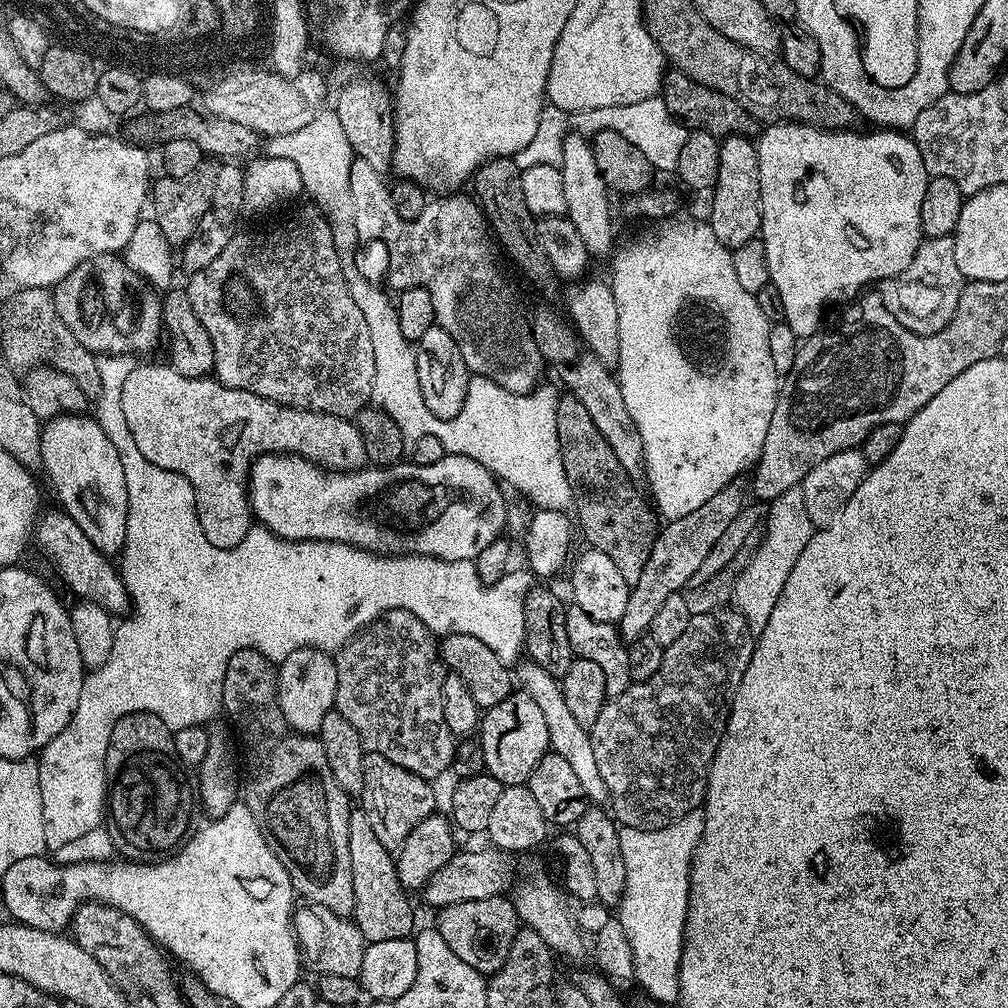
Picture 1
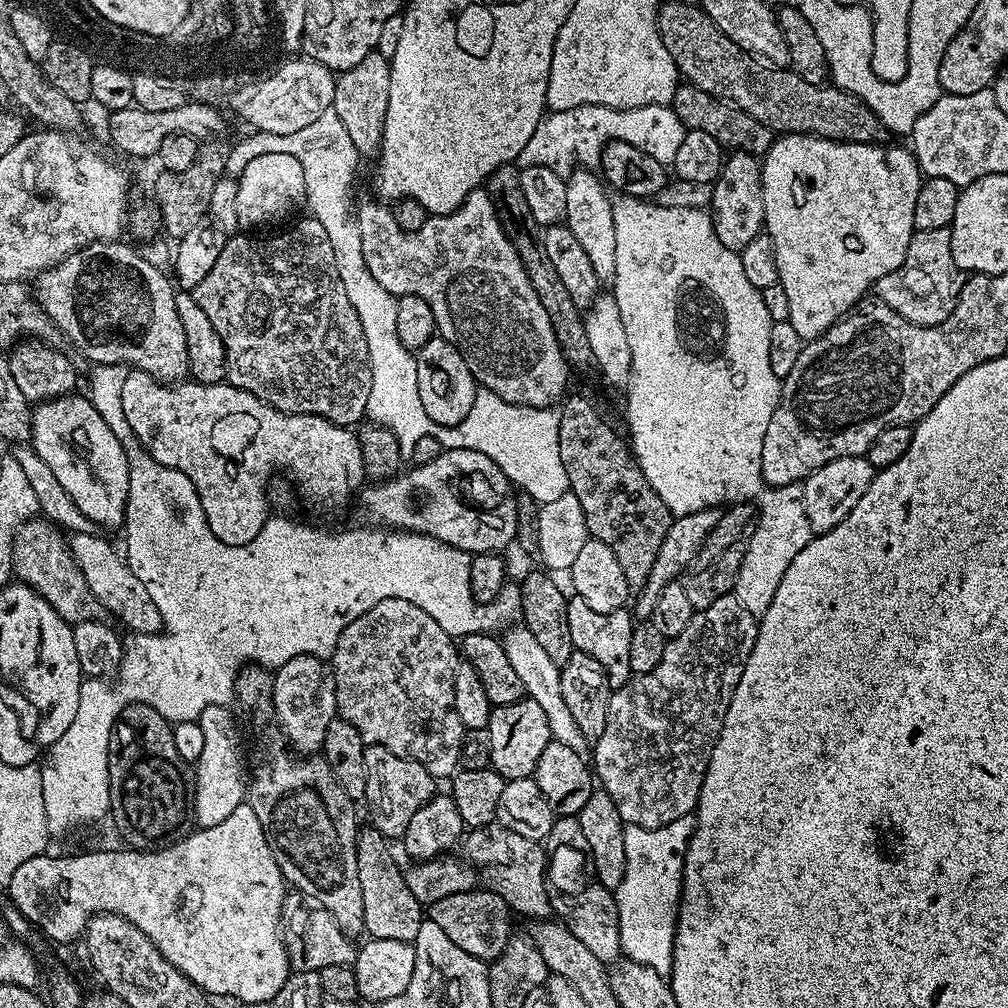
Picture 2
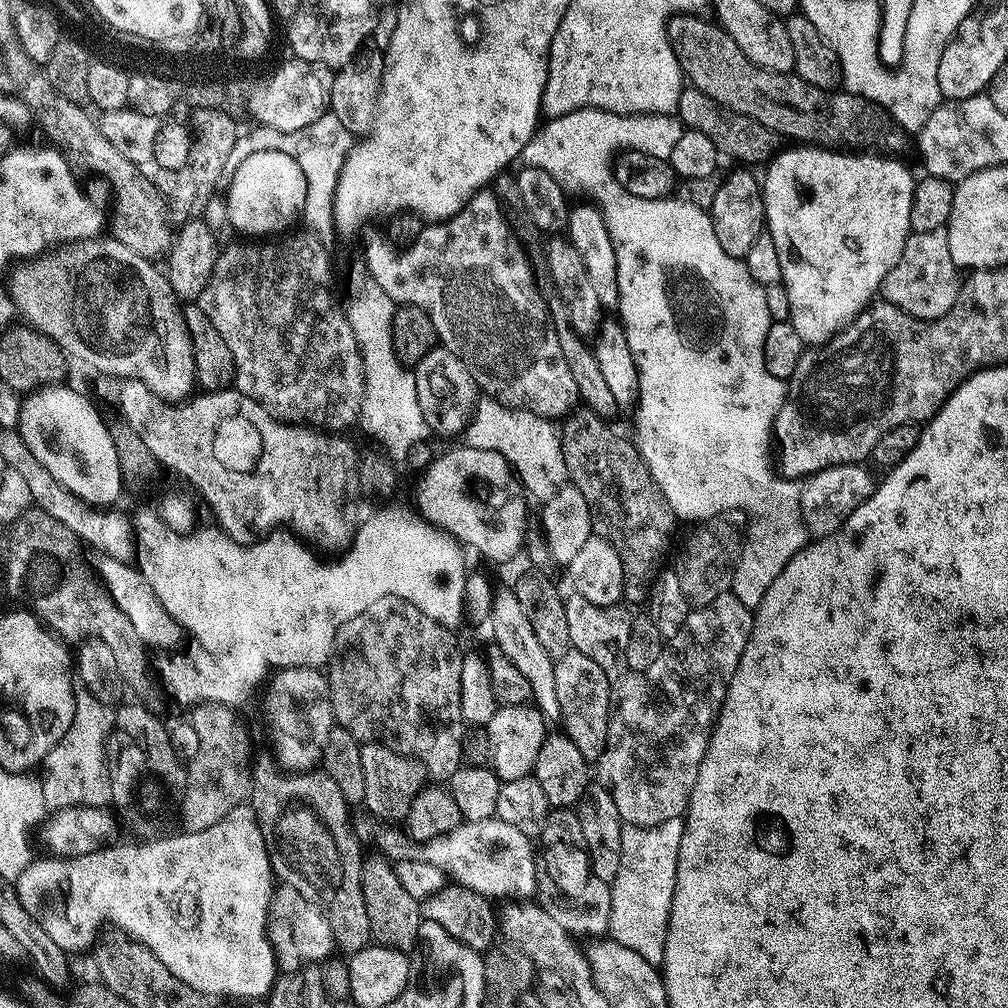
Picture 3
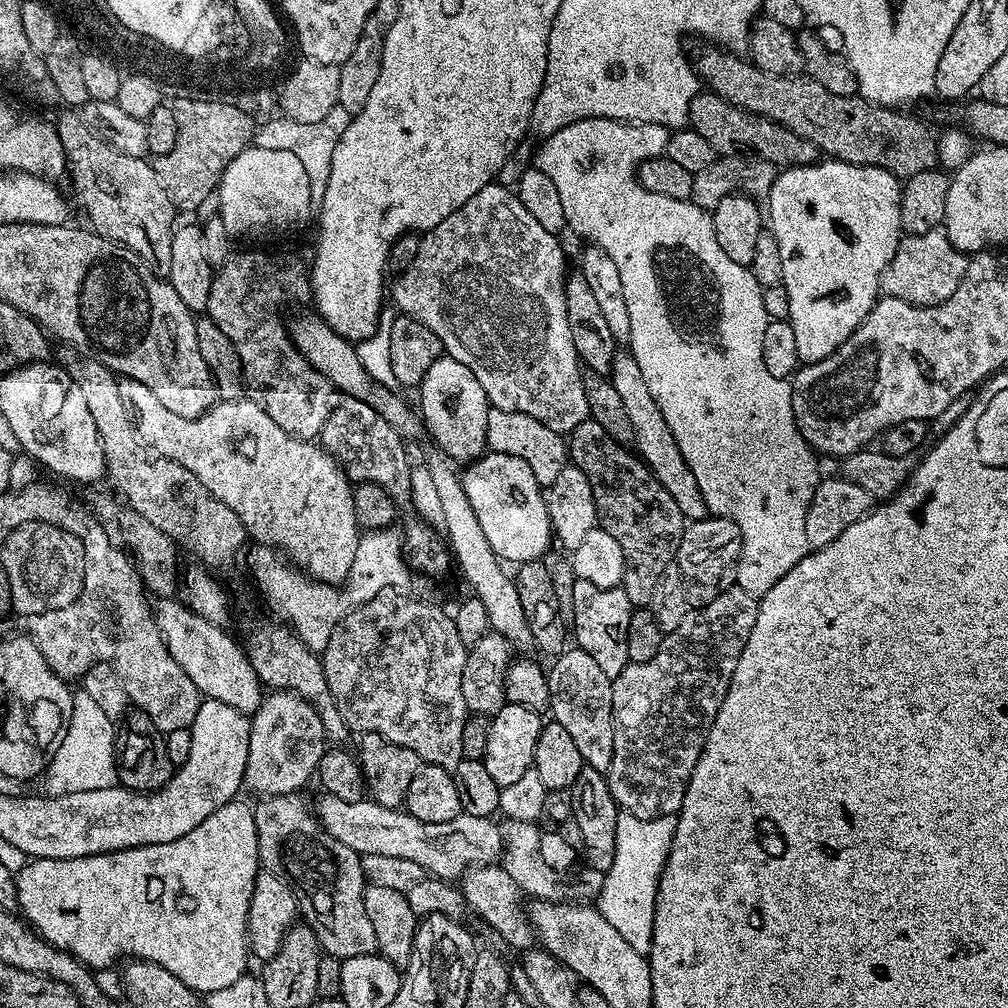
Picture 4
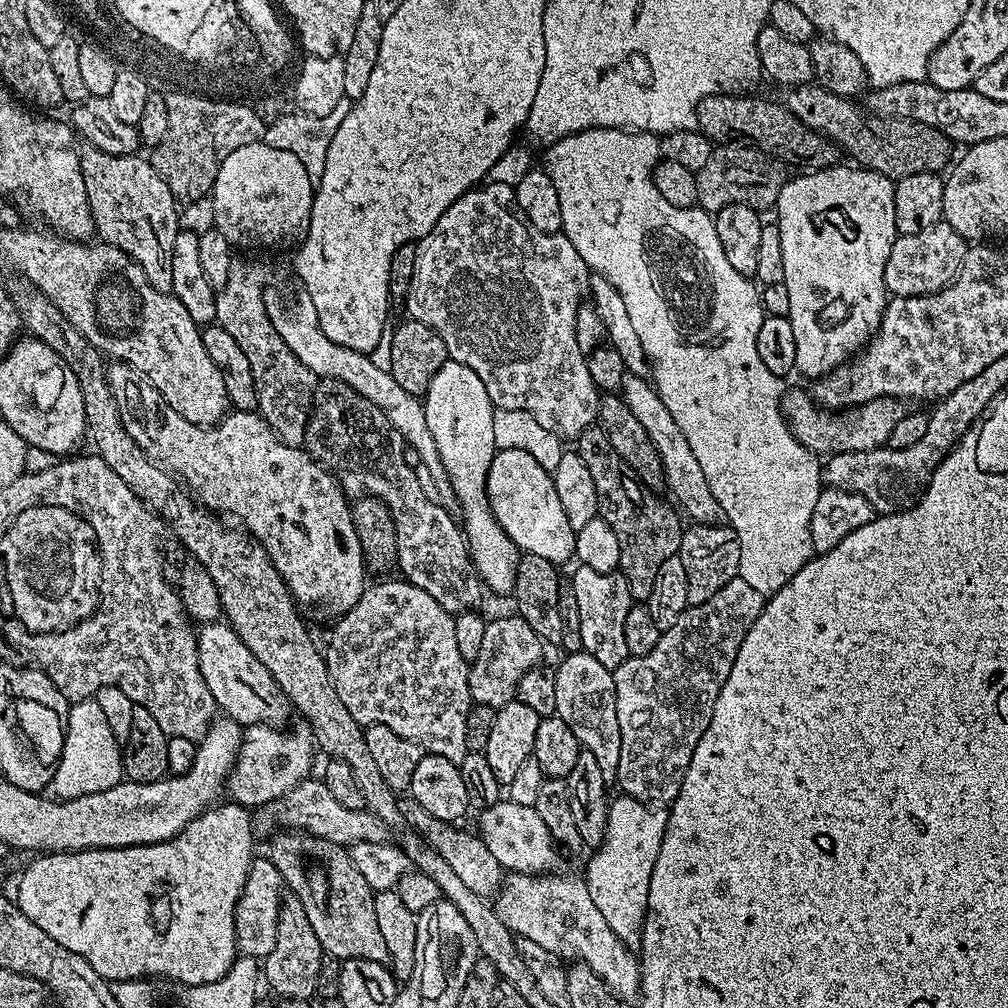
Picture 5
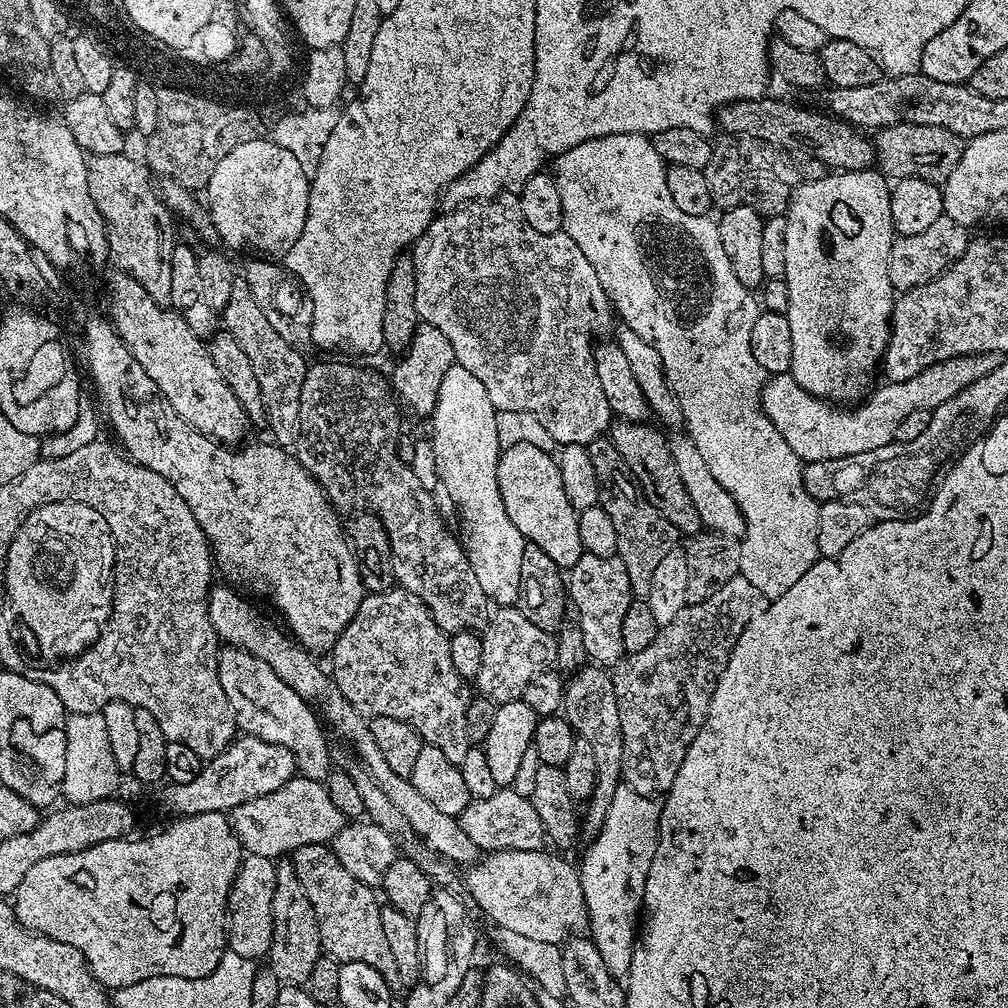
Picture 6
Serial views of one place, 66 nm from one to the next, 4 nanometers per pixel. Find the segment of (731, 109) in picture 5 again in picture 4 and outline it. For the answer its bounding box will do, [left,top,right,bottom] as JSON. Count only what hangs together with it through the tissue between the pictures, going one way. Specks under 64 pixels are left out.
[688,90,822,169]

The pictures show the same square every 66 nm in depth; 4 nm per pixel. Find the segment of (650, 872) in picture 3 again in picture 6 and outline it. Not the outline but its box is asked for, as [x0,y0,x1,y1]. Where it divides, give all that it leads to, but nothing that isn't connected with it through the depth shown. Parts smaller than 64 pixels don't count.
[578,782,661,978]

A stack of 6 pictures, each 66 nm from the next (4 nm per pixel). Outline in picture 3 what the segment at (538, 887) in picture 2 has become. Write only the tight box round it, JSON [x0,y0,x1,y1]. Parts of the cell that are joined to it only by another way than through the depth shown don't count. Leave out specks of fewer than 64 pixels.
[415,818,538,898]

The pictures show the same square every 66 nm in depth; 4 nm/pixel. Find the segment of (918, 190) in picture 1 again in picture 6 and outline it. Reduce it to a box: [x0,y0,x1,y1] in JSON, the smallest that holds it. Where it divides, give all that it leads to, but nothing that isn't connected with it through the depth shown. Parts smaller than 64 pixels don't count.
[783,171,894,402]

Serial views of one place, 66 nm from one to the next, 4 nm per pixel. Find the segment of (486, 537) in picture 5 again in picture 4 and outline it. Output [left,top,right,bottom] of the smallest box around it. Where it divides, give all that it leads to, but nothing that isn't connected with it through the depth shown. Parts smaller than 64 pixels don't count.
[418,354,490,464]

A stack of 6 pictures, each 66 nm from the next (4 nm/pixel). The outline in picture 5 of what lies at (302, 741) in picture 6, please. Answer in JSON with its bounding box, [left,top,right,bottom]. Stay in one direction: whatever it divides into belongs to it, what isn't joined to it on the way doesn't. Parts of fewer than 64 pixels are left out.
[196,622,290,726]

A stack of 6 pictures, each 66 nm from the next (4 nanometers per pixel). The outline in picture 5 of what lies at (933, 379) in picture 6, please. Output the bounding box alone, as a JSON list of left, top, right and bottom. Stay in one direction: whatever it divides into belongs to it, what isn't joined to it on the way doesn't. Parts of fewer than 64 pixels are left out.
[782,387,906,454]

